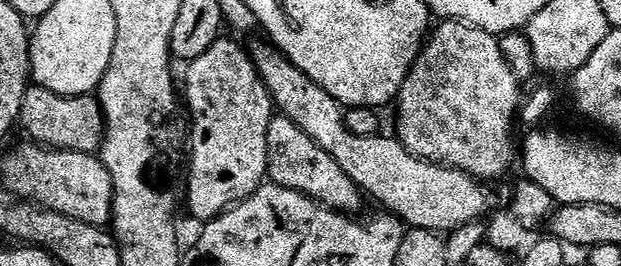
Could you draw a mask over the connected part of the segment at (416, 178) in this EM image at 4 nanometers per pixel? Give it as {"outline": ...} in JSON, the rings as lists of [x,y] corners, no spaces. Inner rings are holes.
{"outline":[[[262,43],[250,45],[249,51],[251,61],[255,63],[259,77],[263,79],[267,93],[271,95],[272,105],[282,115],[291,119],[293,126],[305,130],[305,134],[309,134],[309,138],[313,138],[313,142],[317,142],[317,146],[321,146],[321,150],[325,150],[325,154],[329,154],[329,158],[333,158],[333,162],[337,162],[337,166],[341,166],[341,170],[349,174],[349,178],[358,186],[360,193],[367,195],[368,192],[379,203],[380,209],[399,217],[404,225],[424,228],[440,234],[450,234],[466,224],[473,224],[484,219],[482,216],[491,208],[491,196],[483,189],[486,187],[474,176],[456,168],[446,168],[443,164],[430,164],[427,160],[422,160],[420,156],[414,156],[398,138],[392,138],[390,135],[387,137],[386,134],[377,136],[353,134],[343,121],[344,105],[338,104],[330,94],[321,90],[321,86],[317,86],[313,78],[301,74],[301,70],[297,70],[297,66],[293,66],[293,62],[289,62],[289,58],[284,56],[274,44]]]}

